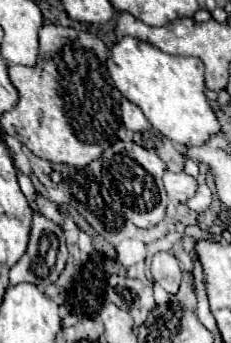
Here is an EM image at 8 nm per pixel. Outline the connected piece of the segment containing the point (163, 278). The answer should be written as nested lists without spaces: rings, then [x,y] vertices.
[[[157,252],[151,264],[153,280],[169,294],[177,294],[181,284],[181,262],[169,252]]]

